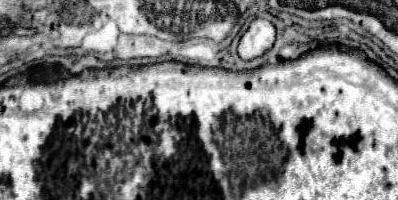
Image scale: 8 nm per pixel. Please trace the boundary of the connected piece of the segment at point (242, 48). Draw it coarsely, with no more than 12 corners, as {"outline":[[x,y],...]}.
{"outline":[[253,19],[239,41],[239,57],[265,55],[275,43],[275,27]]}

